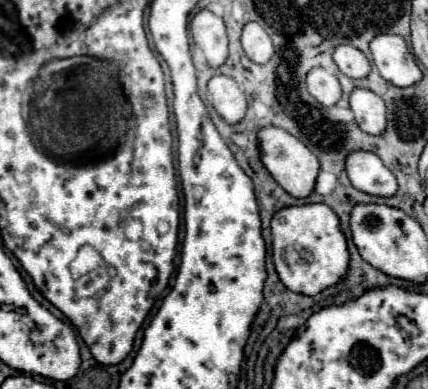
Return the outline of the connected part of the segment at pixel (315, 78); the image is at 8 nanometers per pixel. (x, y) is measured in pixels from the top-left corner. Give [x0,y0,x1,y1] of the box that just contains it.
[307,67,341,107]

